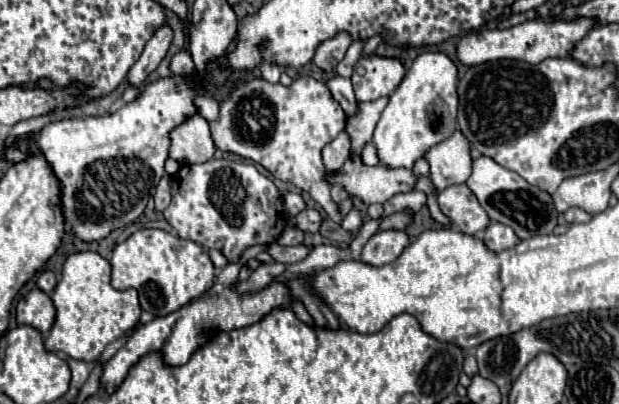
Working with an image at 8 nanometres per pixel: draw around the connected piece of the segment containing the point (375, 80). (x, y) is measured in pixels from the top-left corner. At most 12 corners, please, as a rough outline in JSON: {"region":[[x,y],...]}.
{"region":[[368,56],[351,82],[362,102],[390,96],[404,78],[398,58]]}

